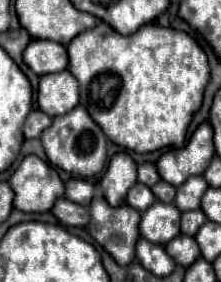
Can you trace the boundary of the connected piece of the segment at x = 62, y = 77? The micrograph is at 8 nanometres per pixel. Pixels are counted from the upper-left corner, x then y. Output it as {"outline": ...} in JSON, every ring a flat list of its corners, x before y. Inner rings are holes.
{"outline":[[68,69,42,75,38,89,38,105,50,117,72,111,78,105,78,81,74,81,74,75]]}

